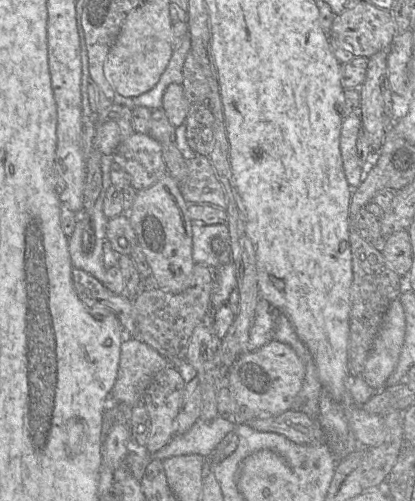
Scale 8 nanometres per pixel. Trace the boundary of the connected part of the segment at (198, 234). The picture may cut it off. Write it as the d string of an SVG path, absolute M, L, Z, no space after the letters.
M192 222L192 234L192 256L195 264L202 264L211 268L219 267L218 253L213 250L212 241L220 239L224 243L224 246L226 242L230 242L227 224L206 225Z

